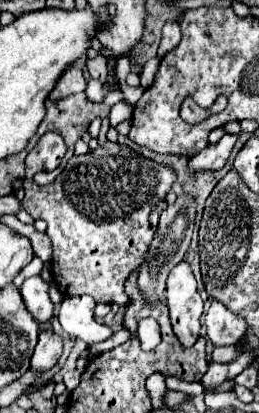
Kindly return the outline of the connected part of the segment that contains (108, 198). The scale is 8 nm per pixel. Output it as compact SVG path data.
M107 140L103 146L97 146L83 156L73 156L59 178L55 178L51 184L39 186L37 182L33 182L33 178L27 178L23 182L23 208L33 218L47 222L47 236L53 244L51 274L63 296L89 294L95 298L95 302L117 302L121 306L129 302L129 296L125 294L125 280L141 264L143 254L155 234L153 226L149 224L149 214L161 200L165 200L175 180L177 172L173 166L159 164L141 156L125 144Z

